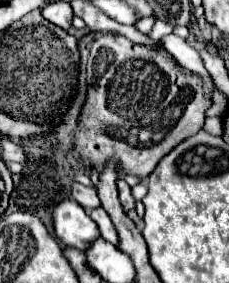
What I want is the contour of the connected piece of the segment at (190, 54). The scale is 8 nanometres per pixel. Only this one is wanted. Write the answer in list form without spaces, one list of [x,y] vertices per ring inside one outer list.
[[[171,33],[171,35],[165,35],[165,37],[161,39],[161,43],[163,43],[163,47],[173,55],[173,59],[175,59],[181,67],[185,67],[185,69],[189,69],[189,71],[195,71],[197,75],[201,73],[201,75],[205,77],[205,89],[207,89],[207,95],[211,97],[211,93],[213,93],[213,81],[211,81],[209,73],[205,71],[199,53],[197,53],[185,39],[181,39],[181,37],[173,35],[173,33]]]

